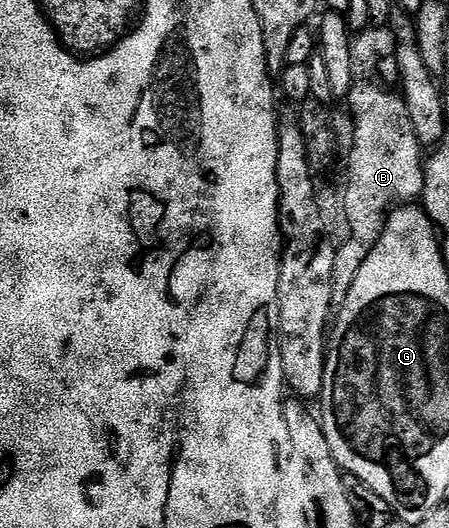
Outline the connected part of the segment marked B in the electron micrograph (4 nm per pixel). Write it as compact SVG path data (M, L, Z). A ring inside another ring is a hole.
M372 82L365 83L364 92L368 97L365 100L356 100L352 104L352 124L356 129L352 132L352 149L348 152L348 185L344 188L344 216L348 219L348 241L343 245L342 243L336 249L336 257L334 258L334 274L332 275L332 298L333 301L343 301L344 295L350 290L350 286L354 282L354 278L358 274L358 270L362 270L362 262L366 262L366 258L370 254L370 250L378 242L378 238L382 234L384 229L384 221L388 218L388 213L393 208L403 205L405 202L415 201L417 198L424 195L424 165L425 161L420 160L420 152L422 152L422 145L418 142L418 138L414 134L414 130L411 128L410 114L406 110L403 99L399 95L388 96L384 100L384 96L380 93L381 85L379 83L370 84Z

